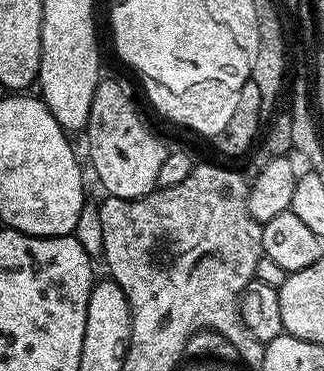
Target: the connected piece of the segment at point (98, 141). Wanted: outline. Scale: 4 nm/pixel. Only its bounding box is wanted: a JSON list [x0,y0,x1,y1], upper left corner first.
[85,81,169,198]

